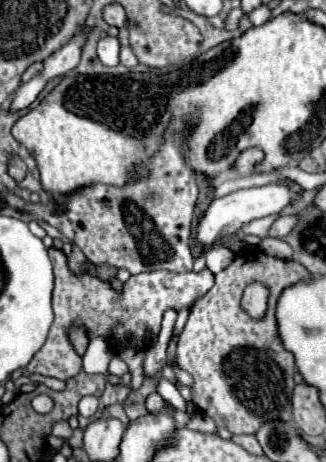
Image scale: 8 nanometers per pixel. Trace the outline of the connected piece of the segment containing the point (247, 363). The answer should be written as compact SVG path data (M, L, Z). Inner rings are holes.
M251 252L237 256L223 272L215 274L213 288L193 304L191 314L187 318L185 328L179 334L177 344L177 364L193 374L193 402L201 408L203 414L213 418L217 426L227 428L233 434L253 434L265 420L291 420L291 390L295 388L295 360L281 348L281 340L277 340L277 322L275 322L275 304L281 288L295 284L297 280L309 278L309 272L303 264L295 260L281 260L267 256L263 252ZM247 284L265 284L269 288L267 312L261 320L251 318L241 308L241 296Z

